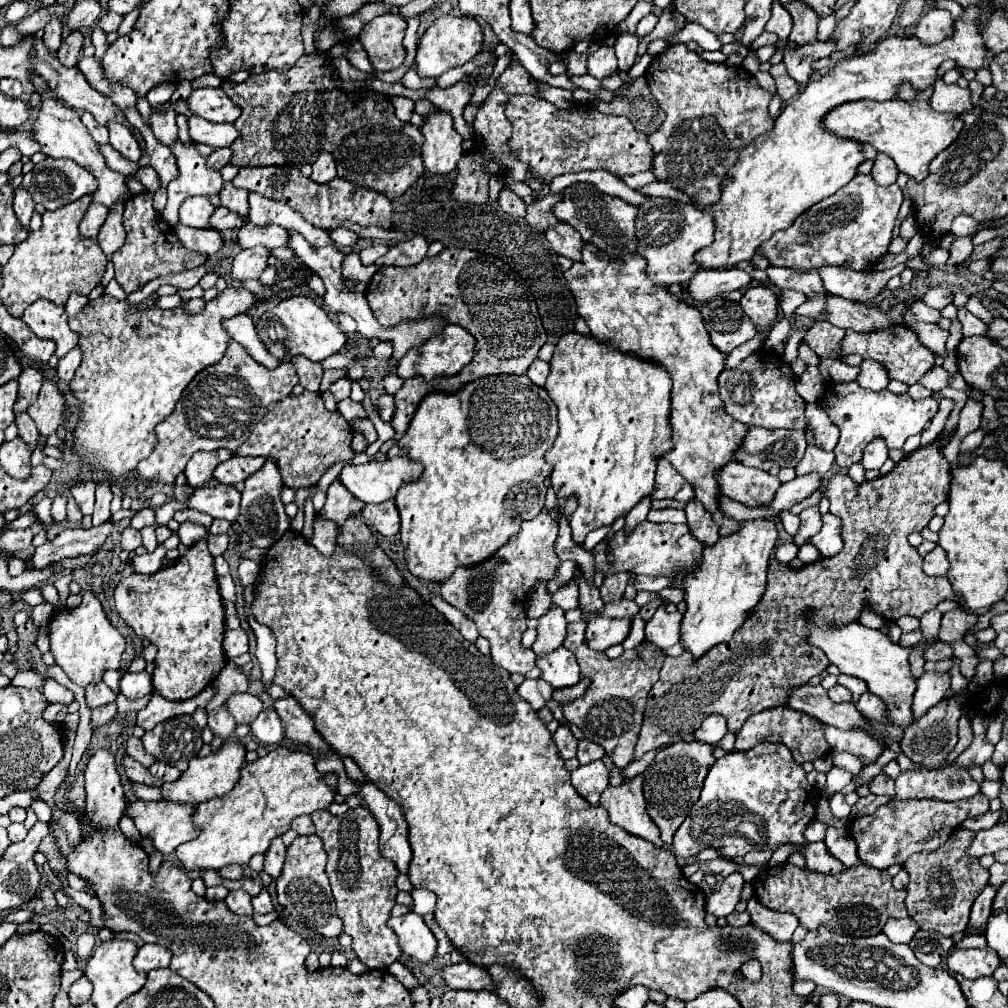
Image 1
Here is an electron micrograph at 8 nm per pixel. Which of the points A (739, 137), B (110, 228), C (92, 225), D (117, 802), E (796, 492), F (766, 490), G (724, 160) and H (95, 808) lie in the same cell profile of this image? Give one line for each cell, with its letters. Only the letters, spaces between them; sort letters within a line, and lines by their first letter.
A G
B
C
D H
E
F

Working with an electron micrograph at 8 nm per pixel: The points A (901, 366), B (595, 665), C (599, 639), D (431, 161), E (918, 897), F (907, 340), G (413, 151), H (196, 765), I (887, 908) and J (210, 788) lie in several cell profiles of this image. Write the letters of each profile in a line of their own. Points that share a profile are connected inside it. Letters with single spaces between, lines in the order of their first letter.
A F
B
C
D
E
G
H J
I

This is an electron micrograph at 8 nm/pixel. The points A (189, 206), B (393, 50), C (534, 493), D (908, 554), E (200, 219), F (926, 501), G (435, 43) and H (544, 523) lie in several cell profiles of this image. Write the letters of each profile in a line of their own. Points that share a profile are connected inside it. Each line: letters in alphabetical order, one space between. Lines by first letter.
A E
B
C
D F
G
H

